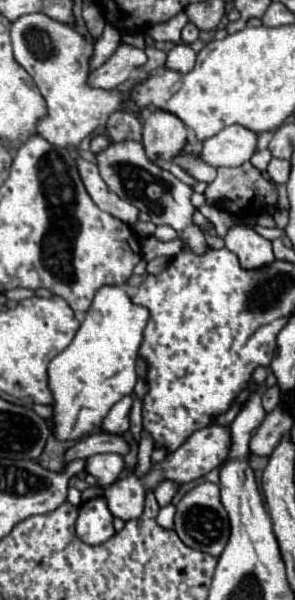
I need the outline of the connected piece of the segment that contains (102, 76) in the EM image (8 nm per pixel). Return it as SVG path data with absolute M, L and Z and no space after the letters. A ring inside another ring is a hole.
M121 43L107 63L103 63L99 69L89 73L89 79L87 79L89 87L105 89L105 91L115 89L117 85L129 79L135 67L145 65L145 61L147 61L147 55L143 53L143 49Z

